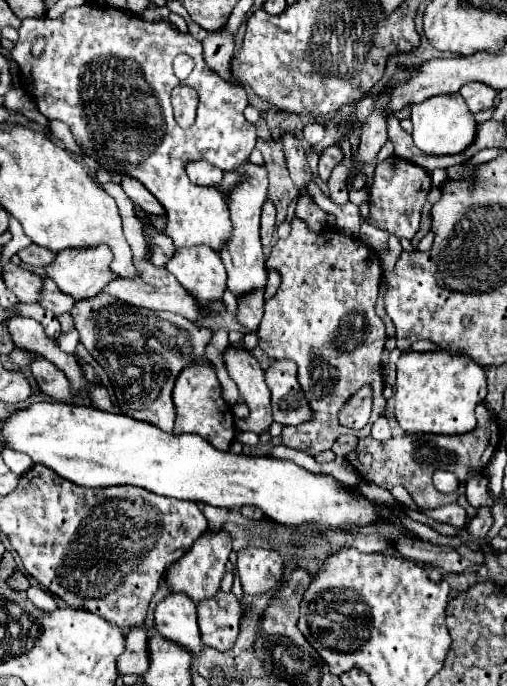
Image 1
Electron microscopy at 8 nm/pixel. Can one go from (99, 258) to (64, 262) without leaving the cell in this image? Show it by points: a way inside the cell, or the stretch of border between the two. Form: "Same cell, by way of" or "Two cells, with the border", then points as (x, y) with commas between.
Same cell, by way of (83, 268)

